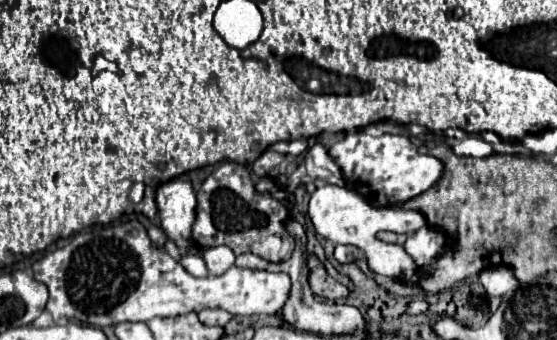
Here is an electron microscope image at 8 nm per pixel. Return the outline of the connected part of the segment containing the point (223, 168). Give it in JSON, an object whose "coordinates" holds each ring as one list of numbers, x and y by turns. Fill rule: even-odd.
{"coordinates":[[226,161,202,183,198,191,192,243,200,249,228,245,236,255,250,251,266,261,276,263,280,261,280,247,288,239,288,233,284,229,286,219,288,209,268,193,256,191,250,173,244,165]]}

